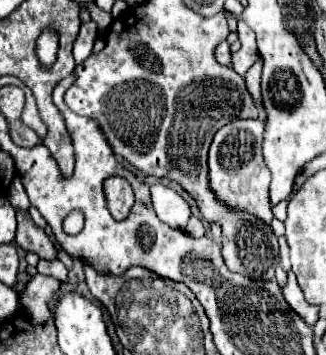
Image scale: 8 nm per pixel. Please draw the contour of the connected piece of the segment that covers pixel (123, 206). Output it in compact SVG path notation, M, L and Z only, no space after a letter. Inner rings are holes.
M113 176L104 181L104 195L106 195L106 203L108 203L108 211L114 217L126 217L132 203L134 203L134 195L132 195L132 187L126 179Z

